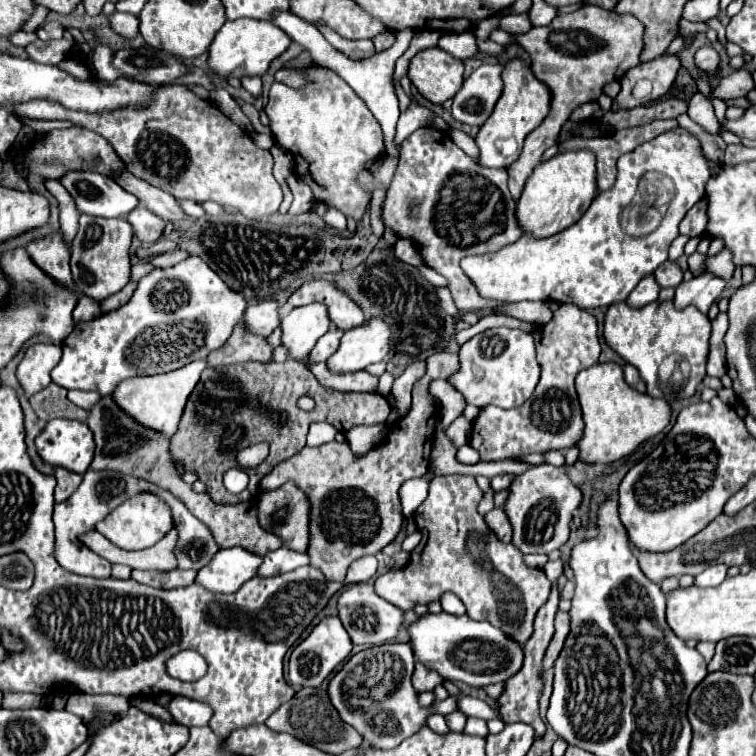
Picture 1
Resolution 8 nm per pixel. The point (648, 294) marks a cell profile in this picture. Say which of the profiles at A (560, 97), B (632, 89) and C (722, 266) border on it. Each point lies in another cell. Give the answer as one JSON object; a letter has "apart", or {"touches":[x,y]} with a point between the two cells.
{"A":"apart","B":"apart","C":"apart"}

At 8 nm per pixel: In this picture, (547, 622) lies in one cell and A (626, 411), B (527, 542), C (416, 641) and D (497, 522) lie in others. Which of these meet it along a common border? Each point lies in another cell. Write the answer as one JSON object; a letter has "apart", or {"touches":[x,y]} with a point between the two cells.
{"A":"apart","B":"apart","C":{"touches":[521,664]},"D":"apart"}

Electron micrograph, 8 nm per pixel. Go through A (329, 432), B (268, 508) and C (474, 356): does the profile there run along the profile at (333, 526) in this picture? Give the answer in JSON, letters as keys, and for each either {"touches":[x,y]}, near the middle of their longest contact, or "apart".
{"A":{"touches":[321,444]},"B":{"touches":[307,499]},"C":{"touches":[458,366]}}

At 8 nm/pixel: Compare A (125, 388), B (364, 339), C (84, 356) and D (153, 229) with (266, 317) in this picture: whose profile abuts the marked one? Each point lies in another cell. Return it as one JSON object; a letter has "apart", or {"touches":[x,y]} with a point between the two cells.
{"A":"apart","B":"apart","C":{"touches":[243,312]},"D":"apart"}

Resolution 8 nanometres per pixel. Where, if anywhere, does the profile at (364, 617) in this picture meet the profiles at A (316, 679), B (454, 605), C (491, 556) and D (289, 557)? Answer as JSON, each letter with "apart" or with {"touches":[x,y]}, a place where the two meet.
{"A":{"touches":[345,629]},"B":"apart","C":{"touches":[385,599]},"D":"apart"}

